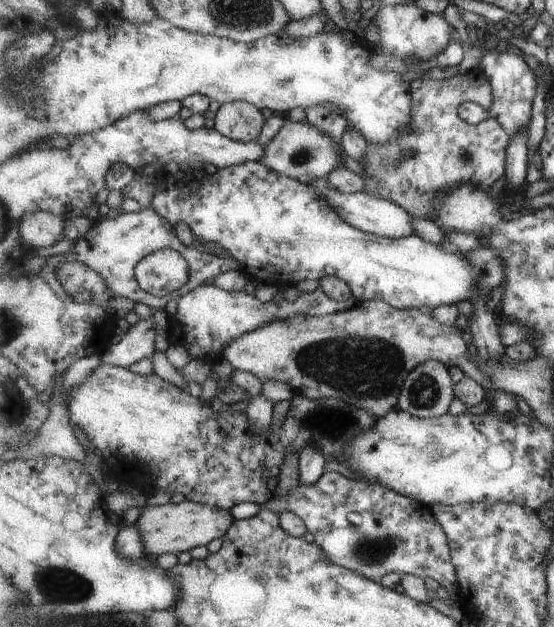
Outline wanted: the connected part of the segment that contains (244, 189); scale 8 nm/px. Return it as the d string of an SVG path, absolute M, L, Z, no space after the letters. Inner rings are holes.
M247 161L243 164L231 165L218 169L212 175L205 178L195 179L192 170L185 170L183 173L169 173L164 170L159 171L153 176L153 183L156 185L155 193L151 201L151 206L163 217L166 218L173 226L183 221L193 232L197 242L214 242L219 247L227 250L231 256L237 259L241 267L249 267L253 274L259 274L259 270L263 270L262 282L274 283L275 286L281 289L288 285L294 285L305 278L309 280L319 281L324 275L339 277L352 287L352 296L358 300L358 303L363 300L381 299L388 302L396 309L420 309L421 307L438 307L441 305L454 305L463 302L463 300L471 301L476 298L476 277L478 276L478 268L476 264L468 259L467 251L461 249L443 248L440 243L427 242L418 234L411 235L402 239L392 239L382 237L373 233L365 232L356 226L349 224L323 197L320 197L318 190L313 185L302 183L300 180L291 178L290 176L279 174L276 170L269 168L261 161Z

